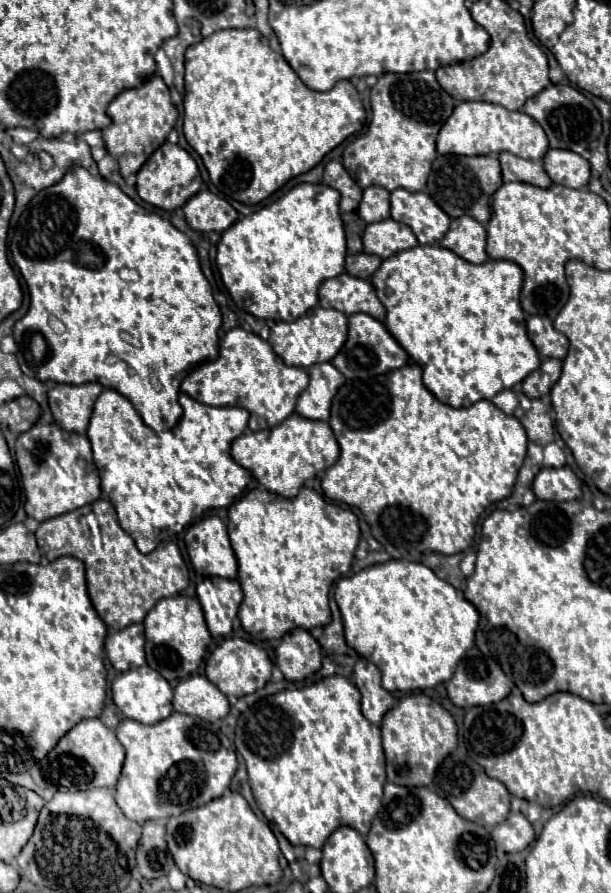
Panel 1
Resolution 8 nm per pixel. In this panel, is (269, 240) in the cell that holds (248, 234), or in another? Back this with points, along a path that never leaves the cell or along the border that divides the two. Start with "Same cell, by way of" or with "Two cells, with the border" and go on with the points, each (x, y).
Same cell, by way of (259, 239)

